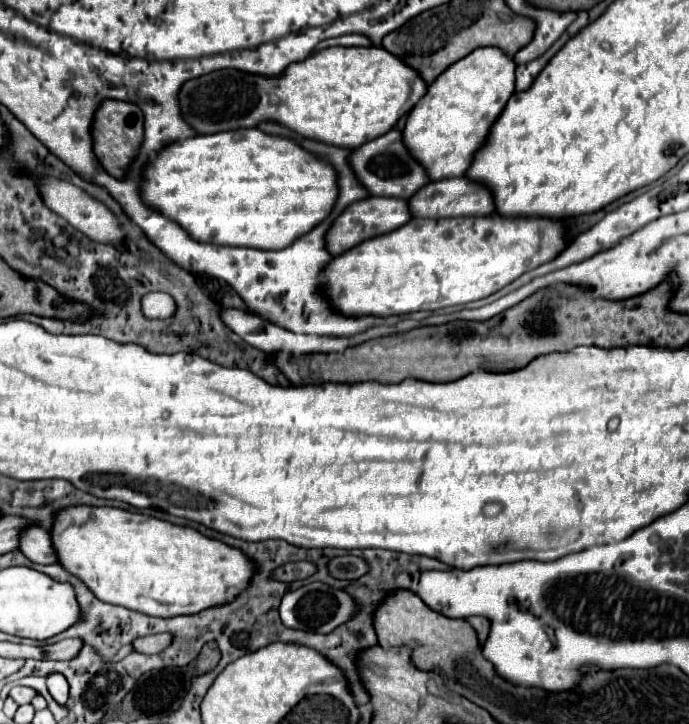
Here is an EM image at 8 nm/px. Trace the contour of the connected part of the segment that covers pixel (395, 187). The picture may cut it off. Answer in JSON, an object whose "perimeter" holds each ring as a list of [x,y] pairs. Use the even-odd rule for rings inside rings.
{"perimeter":[[[389,130],[387,134],[355,148],[349,154],[349,166],[355,172],[359,184],[369,192],[369,196],[393,196],[393,198],[409,198],[421,186],[425,186],[427,174],[425,170],[409,156],[407,148],[401,142],[399,130]]]}

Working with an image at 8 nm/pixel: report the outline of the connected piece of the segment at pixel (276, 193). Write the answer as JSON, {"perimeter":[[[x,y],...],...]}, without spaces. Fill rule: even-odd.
{"perimeter":[[[259,128],[235,130],[227,134],[193,136],[171,142],[151,158],[143,168],[143,202],[163,210],[173,222],[179,222],[199,242],[223,242],[223,246],[255,246],[261,250],[279,250],[289,246],[299,234],[319,224],[333,208],[337,198],[335,170],[321,158],[305,152],[287,138],[267,136]]]}

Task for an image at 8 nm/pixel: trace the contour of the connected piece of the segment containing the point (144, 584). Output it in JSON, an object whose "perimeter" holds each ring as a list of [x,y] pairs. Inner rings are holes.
{"perimeter":[[[69,506],[59,510],[51,528],[51,542],[55,542],[55,554],[59,554],[59,564],[77,576],[87,588],[103,602],[131,608],[147,616],[179,616],[197,614],[205,608],[225,604],[237,594],[241,594],[251,576],[251,562],[219,540],[211,540],[187,526],[175,526],[153,516],[135,514],[121,508],[97,508],[97,506]]]}

